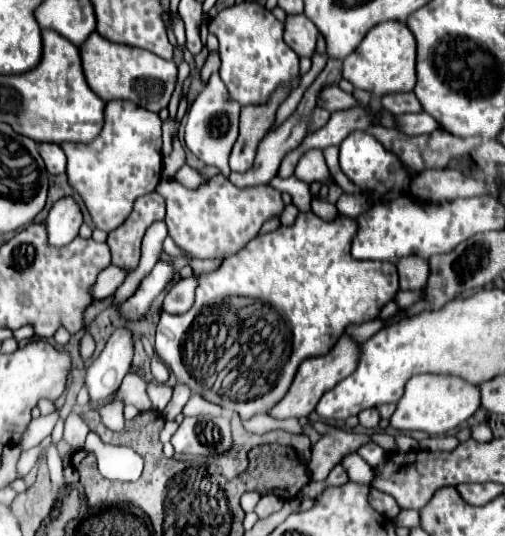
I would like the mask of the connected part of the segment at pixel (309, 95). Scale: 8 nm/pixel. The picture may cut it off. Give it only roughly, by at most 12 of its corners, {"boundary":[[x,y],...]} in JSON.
{"boundary":[[329,59],[295,113],[259,143],[253,167],[231,173],[237,187],[269,185],[283,157],[309,133],[319,91],[341,81]]}

